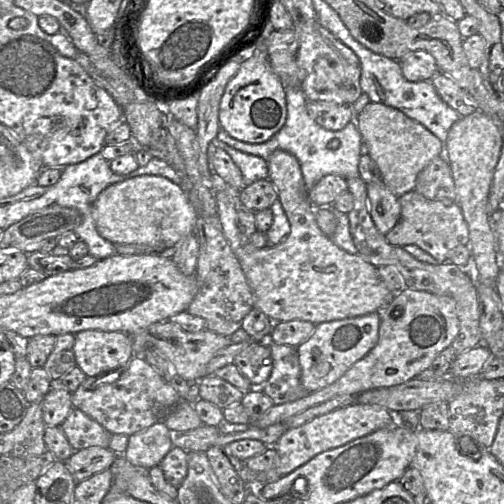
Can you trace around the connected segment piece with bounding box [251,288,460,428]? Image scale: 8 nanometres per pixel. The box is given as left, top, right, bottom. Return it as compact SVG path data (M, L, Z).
M405 288L396 293L391 302L378 312L378 341L367 355L354 363L334 383L297 400L273 404L258 420L252 421L251 425L267 428L340 395L358 395L414 379L432 364L442 350L452 344L460 329L454 299L425 291Z

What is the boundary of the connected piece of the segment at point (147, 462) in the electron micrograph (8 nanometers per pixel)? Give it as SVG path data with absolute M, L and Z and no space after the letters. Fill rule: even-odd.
M159 421L137 433L128 436L123 458L143 470L160 464L172 448L172 431Z

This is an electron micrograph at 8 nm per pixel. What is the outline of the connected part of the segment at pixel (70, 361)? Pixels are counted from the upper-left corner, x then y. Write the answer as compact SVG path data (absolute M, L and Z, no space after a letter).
M65 333L56 336L53 351L43 366L52 383L57 383L70 369L77 366L74 344L74 334Z

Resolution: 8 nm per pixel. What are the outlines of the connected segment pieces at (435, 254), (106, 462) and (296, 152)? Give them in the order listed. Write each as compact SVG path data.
M412 190L398 197L400 218L386 233L386 240L393 246L416 245L430 254L438 264L449 262L449 253L455 247L468 245L469 230L460 206L456 202L445 204L429 200Z
M91 446L76 450L65 462L76 483L91 477L94 474L110 469L117 455L109 448Z
M286 86L287 117L283 127L268 141L263 143L247 143L231 137L221 128L216 139L247 154L259 156L267 160L276 150L284 150L293 154L301 168L307 193L324 176L335 174L345 179L359 176L360 145L362 136L354 120L342 130L331 131L318 125L308 114L307 98L299 87Z

